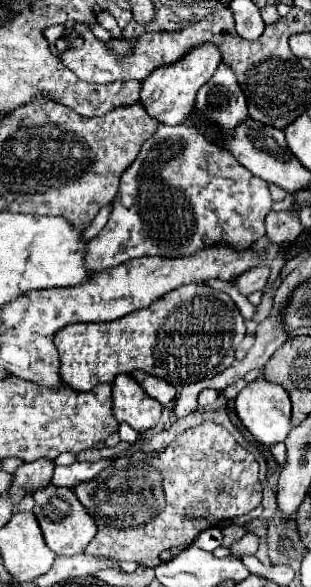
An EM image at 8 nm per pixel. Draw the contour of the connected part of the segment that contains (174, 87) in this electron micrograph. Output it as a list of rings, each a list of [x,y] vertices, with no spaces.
[[[202,44],[190,50],[180,62],[156,68],[144,82],[140,92],[140,104],[160,124],[182,124],[194,110],[196,92],[212,78],[220,64],[220,50],[214,44]]]

